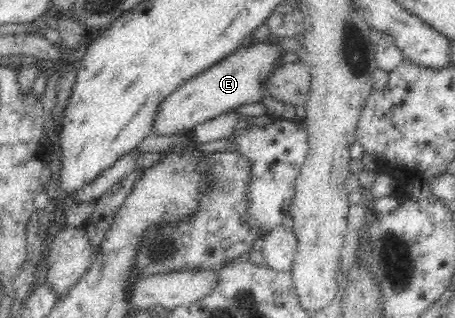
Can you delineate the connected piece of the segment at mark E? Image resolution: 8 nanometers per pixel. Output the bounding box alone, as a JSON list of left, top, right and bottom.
[151,41,284,135]

